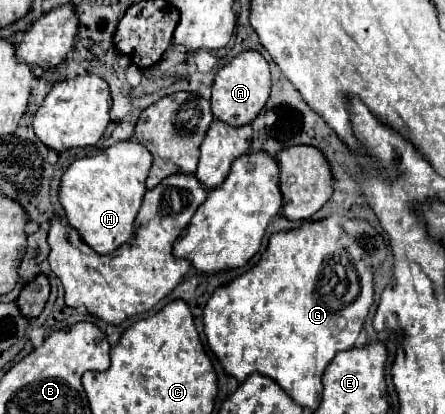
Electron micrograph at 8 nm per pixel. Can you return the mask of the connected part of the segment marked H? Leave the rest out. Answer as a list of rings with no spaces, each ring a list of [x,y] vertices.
[[[134,139],[118,141],[94,157],[76,159],[60,183],[60,203],[68,223],[100,255],[112,253],[134,235],[134,221],[146,193],[152,155]]]

